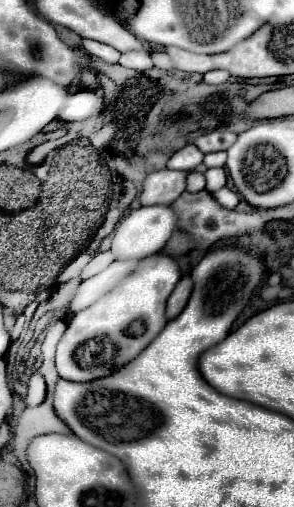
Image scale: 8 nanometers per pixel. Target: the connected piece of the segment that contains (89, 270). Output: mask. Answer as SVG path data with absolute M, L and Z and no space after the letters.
M99 252L99 254L95 254L93 260L83 268L83 272L81 272L81 280L87 280L87 278L99 274L99 272L105 270L113 260L115 260L115 256L111 256L111 252Z

